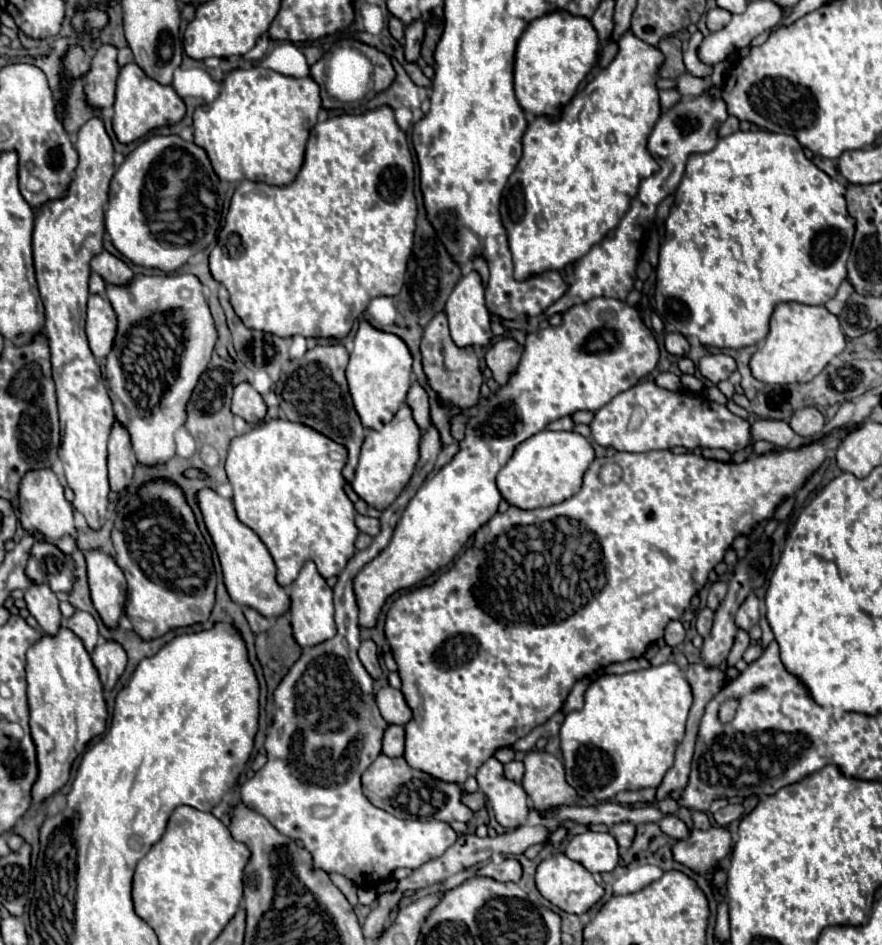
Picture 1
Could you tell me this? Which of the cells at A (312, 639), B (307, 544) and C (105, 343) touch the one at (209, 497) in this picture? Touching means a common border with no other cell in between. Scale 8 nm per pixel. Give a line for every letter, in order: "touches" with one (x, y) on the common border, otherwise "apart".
A: touches (289, 600)
B: touches (258, 538)
C: apart

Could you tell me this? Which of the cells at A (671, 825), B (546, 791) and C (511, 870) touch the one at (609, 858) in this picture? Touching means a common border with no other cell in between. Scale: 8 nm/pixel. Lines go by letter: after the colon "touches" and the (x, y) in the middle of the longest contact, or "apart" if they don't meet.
A: apart
B: apart
C: apart

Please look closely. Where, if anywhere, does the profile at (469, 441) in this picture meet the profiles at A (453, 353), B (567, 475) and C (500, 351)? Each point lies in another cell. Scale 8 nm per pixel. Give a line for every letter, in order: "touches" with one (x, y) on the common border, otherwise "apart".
A: touches (467, 420)
B: touches (510, 458)
C: touches (515, 368)

